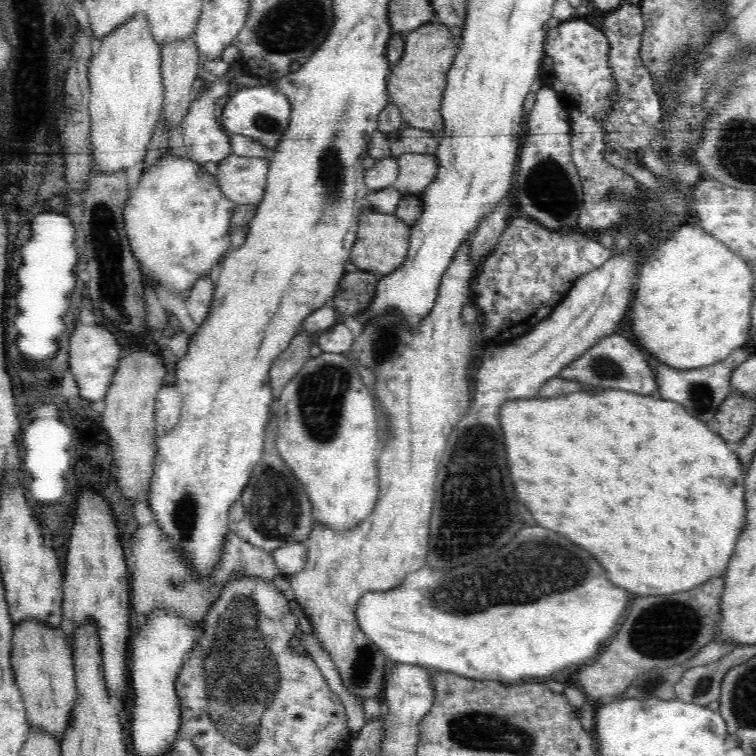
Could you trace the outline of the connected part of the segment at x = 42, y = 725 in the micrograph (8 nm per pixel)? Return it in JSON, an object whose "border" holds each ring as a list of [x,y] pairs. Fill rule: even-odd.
{"border":[[[37,618],[16,624],[11,642],[11,669],[25,705],[29,728],[39,728],[61,742],[77,704],[73,653],[64,633]]]}

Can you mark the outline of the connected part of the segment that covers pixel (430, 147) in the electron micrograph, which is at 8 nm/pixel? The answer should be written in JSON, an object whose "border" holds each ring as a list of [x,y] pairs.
{"border":[[[408,127],[401,131],[400,138],[392,142],[389,152],[393,158],[408,153],[434,155],[439,141],[431,131]]]}

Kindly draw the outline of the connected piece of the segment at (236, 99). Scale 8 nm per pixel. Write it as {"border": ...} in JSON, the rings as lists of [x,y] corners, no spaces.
{"border":[[[268,86],[233,90],[219,108],[221,125],[227,133],[247,136],[270,150],[277,147],[281,136],[288,128],[290,116],[291,104],[288,97],[279,90]]]}

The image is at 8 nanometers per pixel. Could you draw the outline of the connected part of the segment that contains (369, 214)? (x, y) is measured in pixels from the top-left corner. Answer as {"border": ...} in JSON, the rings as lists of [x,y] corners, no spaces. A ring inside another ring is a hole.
{"border":[[[365,206],[359,217],[358,234],[350,250],[349,262],[353,263],[358,271],[380,276],[393,274],[404,265],[408,256],[410,230],[411,228],[395,215],[384,215]]]}

